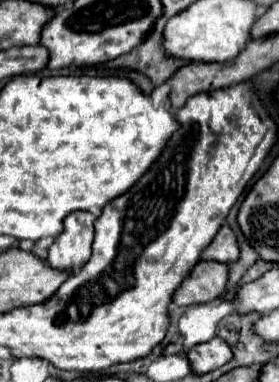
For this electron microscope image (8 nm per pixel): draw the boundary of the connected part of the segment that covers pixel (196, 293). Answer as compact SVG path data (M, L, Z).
M212 260L198 262L192 272L184 278L178 286L172 302L176 306L190 306L190 304L204 304L218 298L228 280L228 266Z

